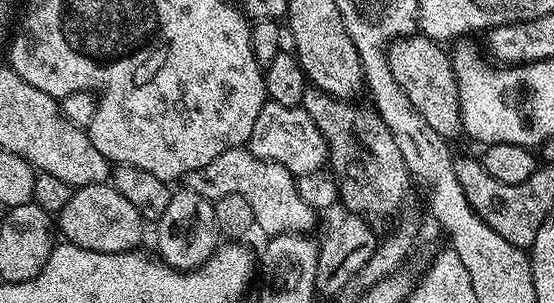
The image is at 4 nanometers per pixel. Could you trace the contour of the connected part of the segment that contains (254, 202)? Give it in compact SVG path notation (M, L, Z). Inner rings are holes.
M235 147L214 157L210 165L202 165L202 169L191 171L186 177L186 187L213 201L230 197L230 193L246 197L246 201L250 201L250 209L254 209L256 227L264 230L265 236L303 235L312 231L310 229L316 223L318 211L302 201L296 180L297 176L289 173L282 165L254 157L244 147Z

